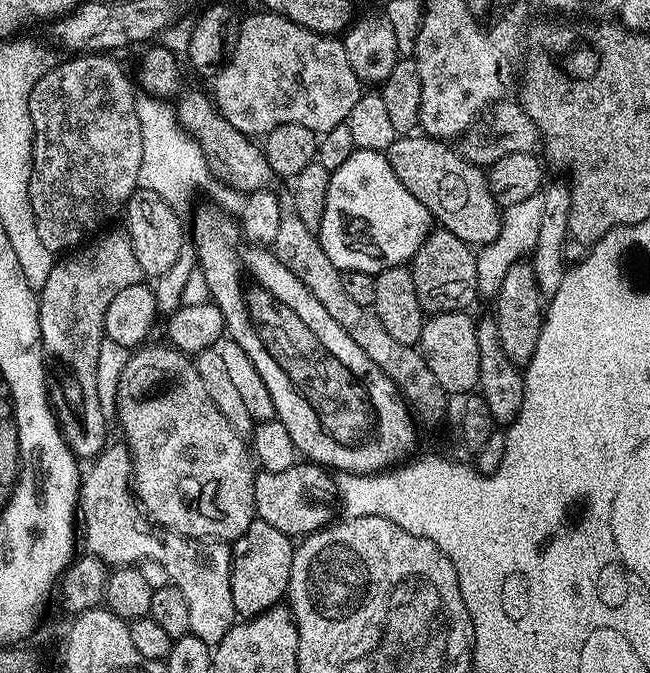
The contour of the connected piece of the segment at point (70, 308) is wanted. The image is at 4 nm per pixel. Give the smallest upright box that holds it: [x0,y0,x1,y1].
[38,231,145,454]

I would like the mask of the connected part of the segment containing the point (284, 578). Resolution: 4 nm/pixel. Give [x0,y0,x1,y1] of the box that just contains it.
[230,518,294,617]

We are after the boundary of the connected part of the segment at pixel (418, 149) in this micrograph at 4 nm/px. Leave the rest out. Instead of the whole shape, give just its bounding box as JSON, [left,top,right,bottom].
[387,134,502,246]

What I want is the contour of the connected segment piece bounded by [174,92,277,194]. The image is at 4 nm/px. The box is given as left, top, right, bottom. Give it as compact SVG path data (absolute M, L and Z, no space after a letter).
M188 92L180 101L175 101L180 127L202 148L210 172L221 185L232 190L237 188L241 194L263 193L264 188L270 187L277 179L274 170L270 170L270 162L266 162L263 147L253 137L234 130L234 126L222 118L215 103L205 93L204 96L200 92Z

